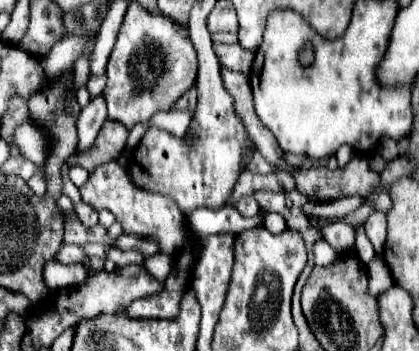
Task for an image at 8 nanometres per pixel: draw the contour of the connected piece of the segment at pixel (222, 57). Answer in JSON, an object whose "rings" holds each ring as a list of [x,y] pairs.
{"rings":[[[237,42],[235,44],[215,44],[213,50],[223,68],[229,68],[229,70],[235,70],[241,74],[249,74],[251,62],[255,56],[253,52],[245,52]]]}

